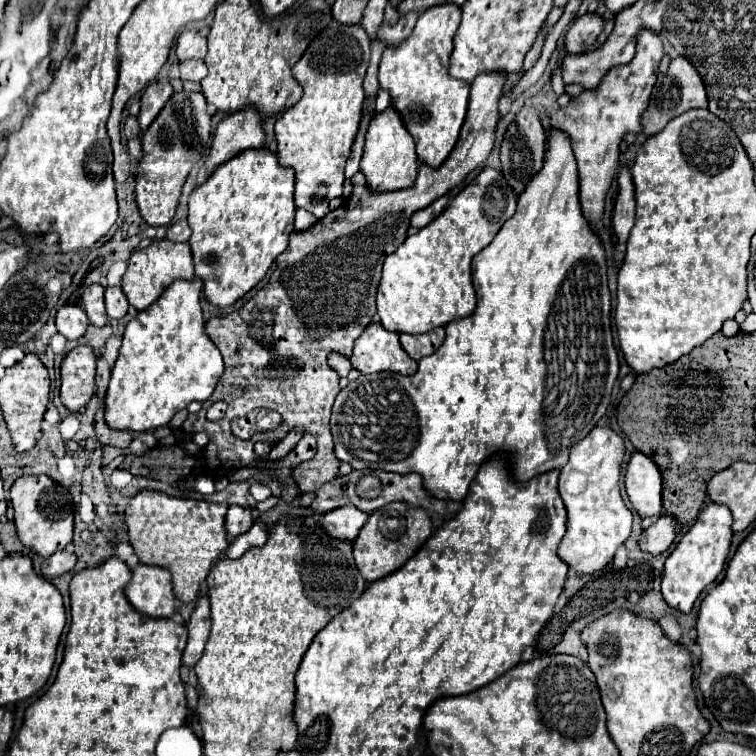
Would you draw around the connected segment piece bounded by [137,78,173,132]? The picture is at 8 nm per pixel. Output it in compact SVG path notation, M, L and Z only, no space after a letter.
M159 78L157 82L147 86L147 90L141 96L141 112L137 116L141 132L147 130L147 126L155 120L155 116L161 112L161 108L171 98L171 94L173 94L173 88L167 78Z

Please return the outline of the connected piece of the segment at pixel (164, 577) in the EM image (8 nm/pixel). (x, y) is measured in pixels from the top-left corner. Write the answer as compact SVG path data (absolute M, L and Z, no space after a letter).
M147 564L135 566L125 596L137 612L151 618L171 618L177 612L173 582L167 568Z

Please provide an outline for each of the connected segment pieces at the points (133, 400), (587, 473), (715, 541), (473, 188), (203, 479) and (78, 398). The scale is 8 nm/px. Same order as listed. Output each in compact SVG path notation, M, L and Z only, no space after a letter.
M199 278L175 280L157 302L127 324L105 396L109 426L135 432L155 430L167 426L175 412L193 400L205 402L213 394L223 374L223 356L205 332L201 288Z
M595 426L587 438L571 448L569 462L561 470L559 492L567 508L567 534L559 546L559 556L577 574L605 568L613 560L617 546L631 534L633 512L625 506L619 488L623 456L623 438L609 426Z
M711 502L701 510L697 522L689 528L689 532L683 534L675 550L665 560L665 568L663 568L661 592L669 606L679 608L681 612L689 612L701 590L707 588L711 582L715 582L717 576L723 572L733 538L731 522L733 522L731 510L727 510L727 506L719 506Z
M483 168L473 184L465 186L431 224L409 234L407 240L391 256L387 256L383 264L383 278L377 294L377 312L381 316L381 324L393 332L423 334L437 326L445 326L455 318L469 316L477 304L471 280L471 258L481 252L495 238L503 222L515 214L515 202L517 196L503 174L495 168Z
M199 474L197 476L197 482L195 482L195 490L201 492L201 494L213 494L215 492L213 478L211 476L205 476L205 474Z
M77 346L61 362L61 402L79 412L95 394L97 354L91 346Z

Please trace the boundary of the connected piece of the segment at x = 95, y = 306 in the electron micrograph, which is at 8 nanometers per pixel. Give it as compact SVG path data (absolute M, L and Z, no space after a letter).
M91 284L85 292L83 292L83 308L91 320L91 324L95 326L103 326L107 324L107 314L105 314L105 288L101 284Z

